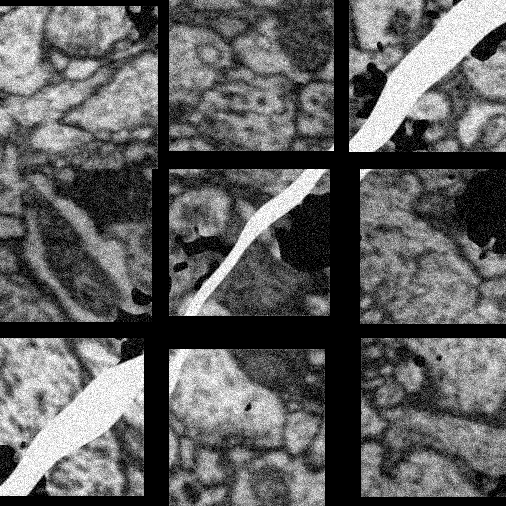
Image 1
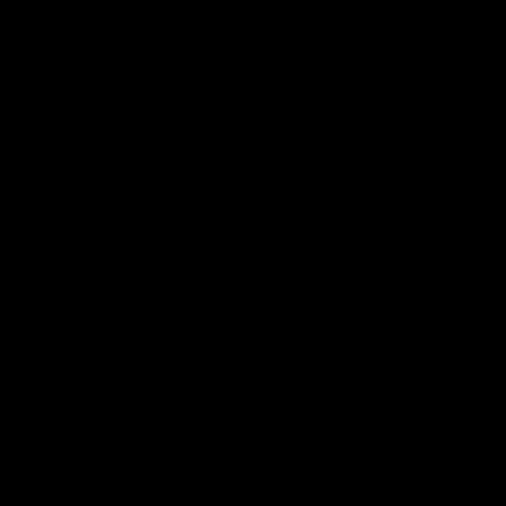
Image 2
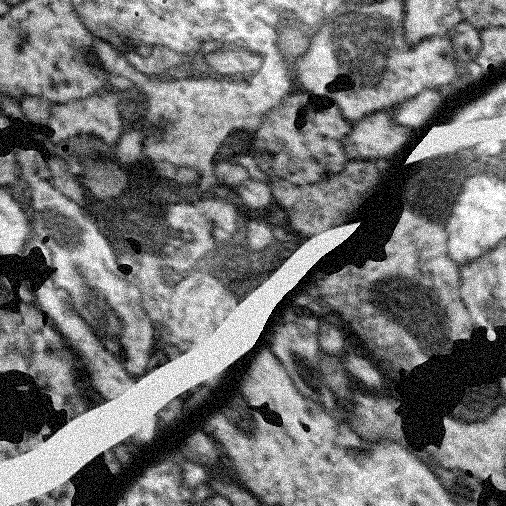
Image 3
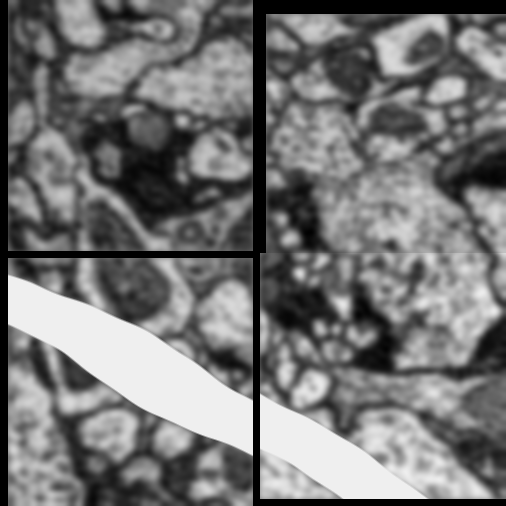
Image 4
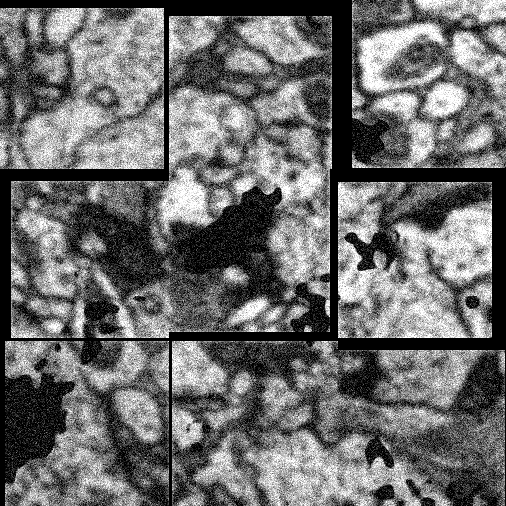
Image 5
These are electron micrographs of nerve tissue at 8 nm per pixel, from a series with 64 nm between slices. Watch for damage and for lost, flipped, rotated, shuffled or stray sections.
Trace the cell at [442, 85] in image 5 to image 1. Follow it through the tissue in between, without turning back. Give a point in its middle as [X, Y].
[426, 109]

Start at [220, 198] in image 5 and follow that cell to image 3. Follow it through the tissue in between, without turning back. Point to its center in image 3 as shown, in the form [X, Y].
[255, 195]

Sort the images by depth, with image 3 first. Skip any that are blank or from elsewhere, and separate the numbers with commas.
3, 1, 4, 5

